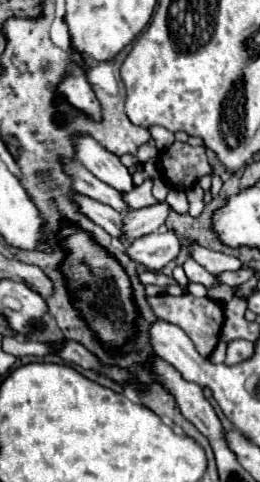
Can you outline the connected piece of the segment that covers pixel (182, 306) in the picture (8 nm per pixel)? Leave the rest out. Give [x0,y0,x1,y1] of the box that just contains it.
[147,293,225,357]

